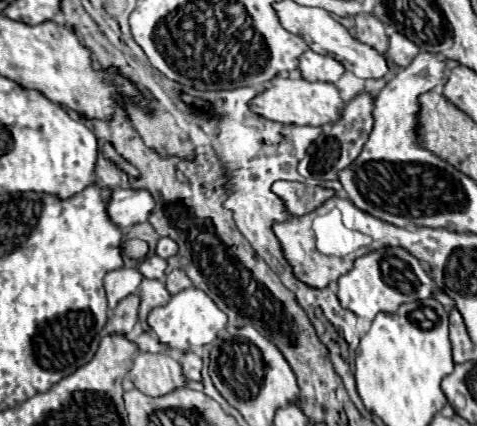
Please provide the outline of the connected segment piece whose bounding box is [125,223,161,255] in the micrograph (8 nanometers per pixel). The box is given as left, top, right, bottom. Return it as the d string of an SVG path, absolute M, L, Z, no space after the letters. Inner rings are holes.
M137 223L137 225L133 225L133 227L125 233L125 239L143 239L143 241L147 241L147 245L149 245L149 255L153 255L153 253L155 253L155 245L157 245L157 241L159 241L161 237L155 233L155 229L153 229L151 223Z

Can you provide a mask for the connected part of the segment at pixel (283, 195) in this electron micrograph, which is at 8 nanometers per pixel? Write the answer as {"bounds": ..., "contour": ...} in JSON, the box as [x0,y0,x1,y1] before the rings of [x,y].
{"bounds":[271,181,337,217],"contour":[[[275,181],[271,185],[271,191],[283,201],[287,213],[291,213],[295,217],[311,213],[321,203],[325,203],[327,199],[337,195],[337,191],[333,191],[333,189],[325,189],[321,185],[307,187],[297,181]]]}

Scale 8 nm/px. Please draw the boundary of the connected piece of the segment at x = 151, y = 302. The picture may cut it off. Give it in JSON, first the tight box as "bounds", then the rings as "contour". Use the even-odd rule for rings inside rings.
{"bounds":[139,279,171,331],"contour":[[[143,279],[139,285],[139,297],[141,297],[141,309],[139,309],[139,323],[143,327],[143,331],[147,329],[147,313],[155,307],[163,307],[167,305],[167,301],[171,299],[169,291],[165,289],[165,285],[161,281],[151,281],[151,279]]]}

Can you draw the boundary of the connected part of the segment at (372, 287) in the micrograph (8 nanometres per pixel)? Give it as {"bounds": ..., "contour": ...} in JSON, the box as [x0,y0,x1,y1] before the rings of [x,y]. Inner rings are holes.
{"bounds":[337,247,433,319],"contour":[[[385,247],[371,251],[363,257],[359,257],[349,273],[345,273],[337,281],[337,297],[343,309],[353,311],[357,317],[373,319],[379,311],[395,313],[399,305],[407,301],[419,301],[433,295],[433,281],[427,275],[425,267],[419,259],[415,259],[409,251],[401,247]]]}

